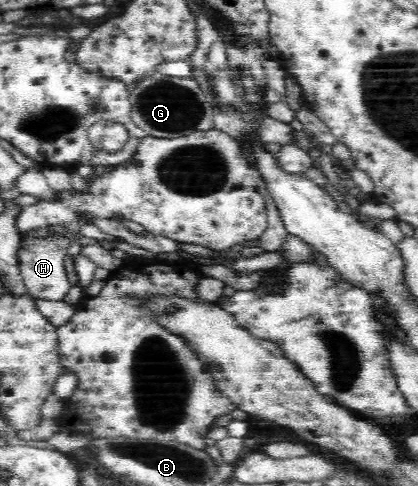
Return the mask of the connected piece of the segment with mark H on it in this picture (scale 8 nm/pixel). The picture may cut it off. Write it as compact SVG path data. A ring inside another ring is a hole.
M17 233L20 237L17 250L18 268L20 269L24 284L28 287L31 298L55 299L63 301L68 289L71 287L64 260L68 256L70 246L76 241L68 234L50 233L48 236L31 237L24 233Z

